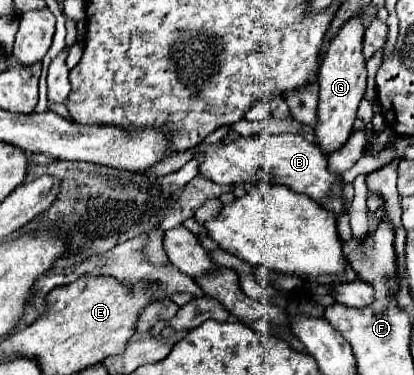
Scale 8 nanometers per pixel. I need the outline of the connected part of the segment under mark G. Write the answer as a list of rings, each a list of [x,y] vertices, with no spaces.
[[[356,16],[348,20],[326,48],[326,54],[320,64],[320,74],[318,74],[320,98],[316,110],[318,124],[314,126],[314,136],[324,156],[330,156],[332,152],[340,150],[354,130],[356,110],[366,92],[366,60],[362,56],[362,36],[364,36],[362,18]]]

